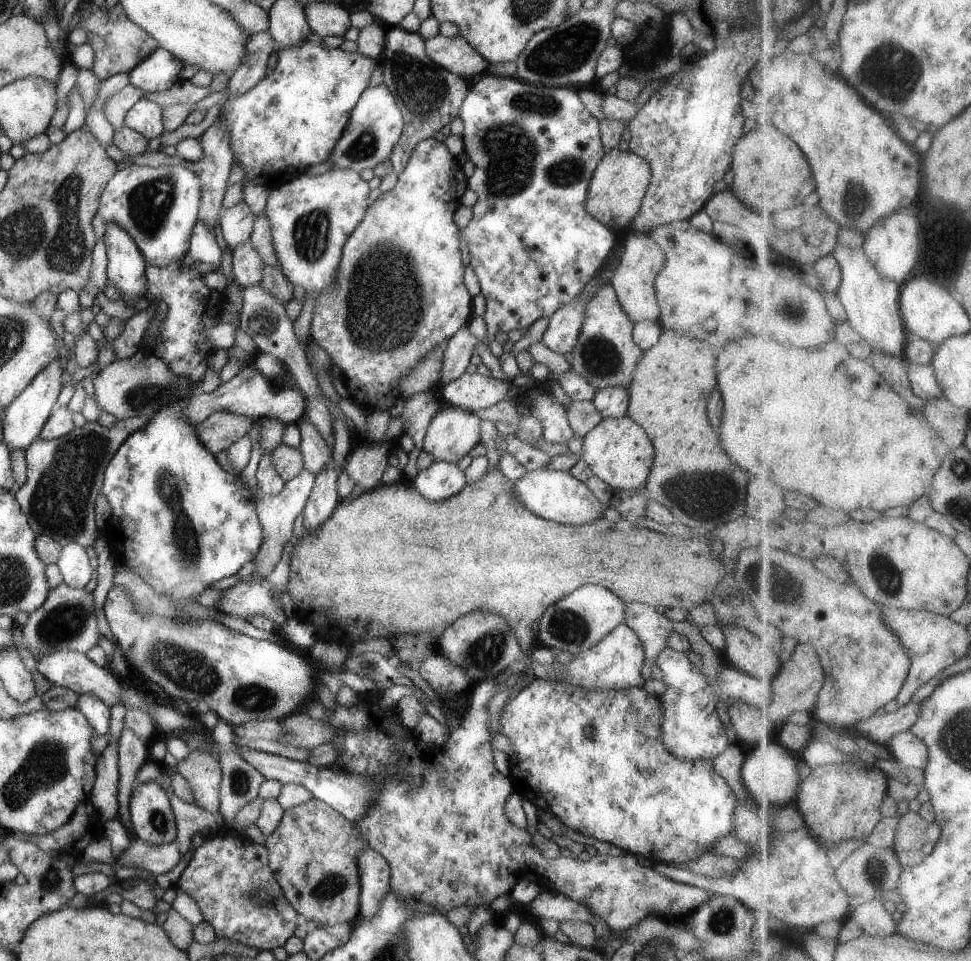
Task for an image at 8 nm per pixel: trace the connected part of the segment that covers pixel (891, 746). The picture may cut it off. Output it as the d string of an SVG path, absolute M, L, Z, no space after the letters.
M913 729L897 734L888 742L887 748L891 756L895 758L900 765L912 769L925 768L930 762L930 749Z

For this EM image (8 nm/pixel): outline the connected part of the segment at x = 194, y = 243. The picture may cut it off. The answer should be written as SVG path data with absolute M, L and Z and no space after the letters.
M198 219L194 225L191 243L186 254L186 262L210 263L214 271L220 270L222 251L216 241L214 229Z

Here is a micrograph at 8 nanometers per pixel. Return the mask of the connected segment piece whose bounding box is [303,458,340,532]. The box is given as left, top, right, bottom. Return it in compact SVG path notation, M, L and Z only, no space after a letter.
M330 459L316 475L315 483L304 510L304 531L319 530L322 523L330 518L340 501L337 491L337 478L340 466Z

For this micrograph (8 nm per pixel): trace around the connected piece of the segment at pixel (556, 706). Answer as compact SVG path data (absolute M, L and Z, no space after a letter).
M534 679L532 682L529 682L525 687L522 688L514 698L509 698L506 701L504 707L502 707L502 714L500 717L500 730L499 733L501 735L506 736L508 740L510 740L510 744L512 744L512 750L509 754L509 763L510 763L510 774L509 778L512 781L514 787L514 793L519 794L524 800L528 800L531 802L536 808L540 811L550 812L550 814L554 814L554 816L558 817L562 823L565 824L570 830L574 830L574 832L579 832L581 836L590 836L590 838L596 838L596 840L603 840L604 842L610 842L610 844L614 844L614 846L618 846L624 850L625 853L629 852L634 854L634 856L644 856L644 858L651 860L656 863L668 863L668 864L678 864L681 862L686 862L686 860L696 860L701 854L710 853L709 850L711 846L714 844L716 840L720 840L720 838L724 838L724 836L728 836L729 834L733 834L734 828L734 811L735 806L737 805L737 796L734 795L732 788L730 785L715 771L713 760L702 760L696 759L687 761L684 759L678 759L677 756L671 755L668 752L668 749L664 746L661 737L661 719L663 718L663 708L661 707L659 697L653 696L648 693L644 687L638 688L627 688L627 689L594 689L591 691L585 691L582 687L577 687L576 685L565 683L564 681L560 681L559 683L556 681L549 681L546 679Z

